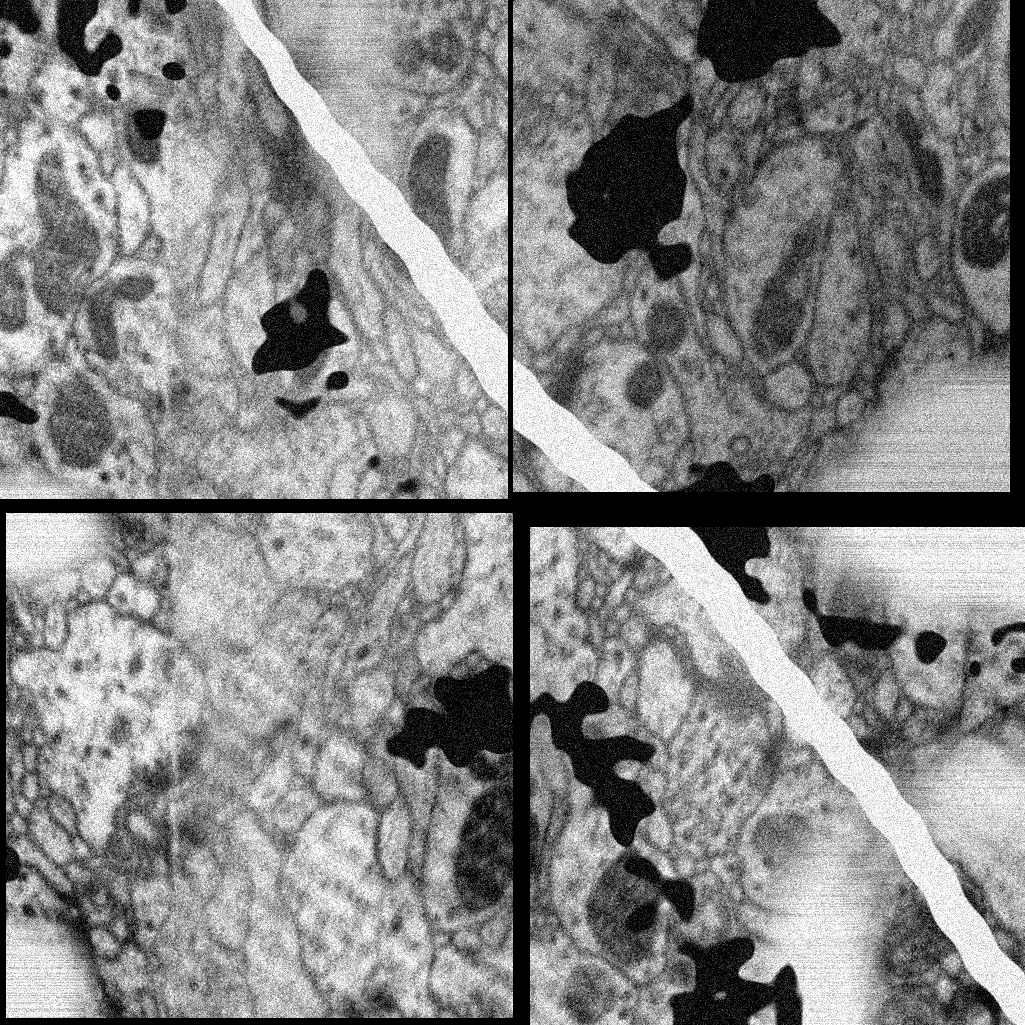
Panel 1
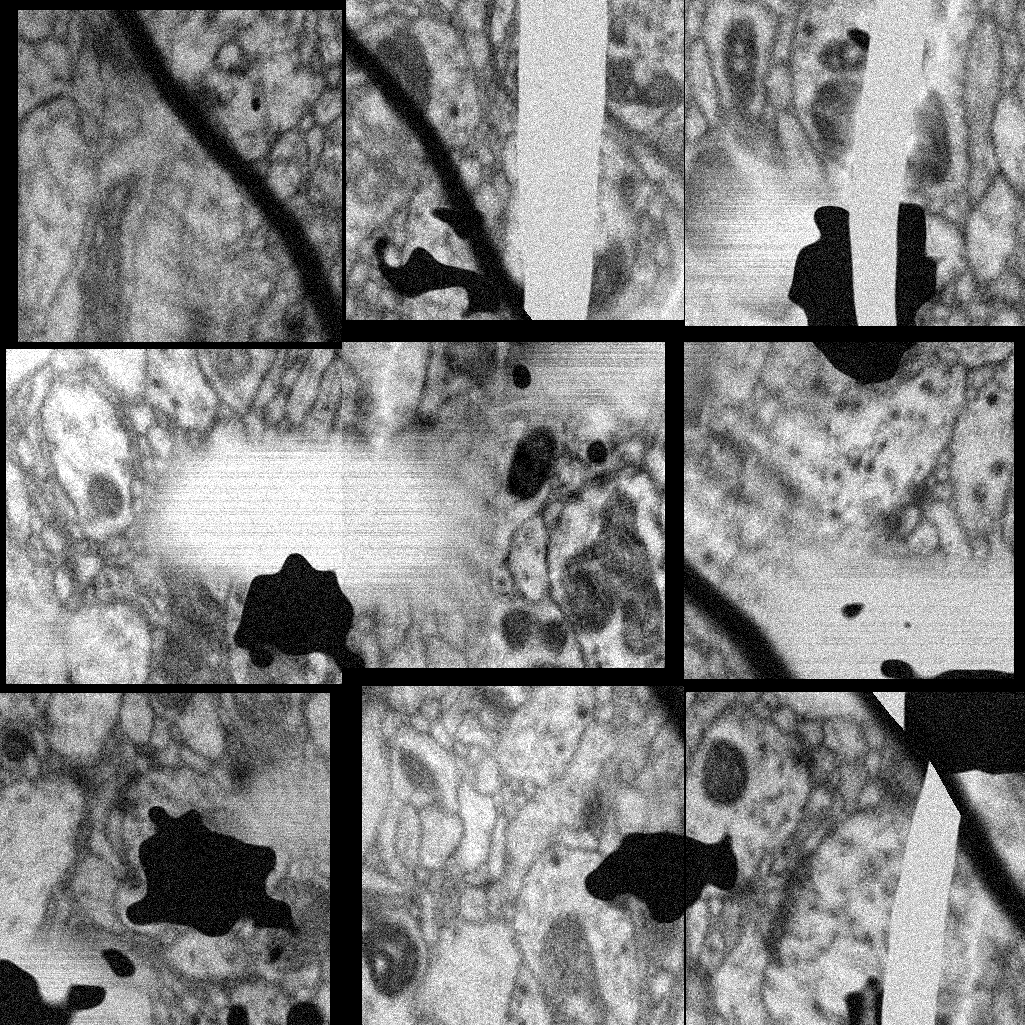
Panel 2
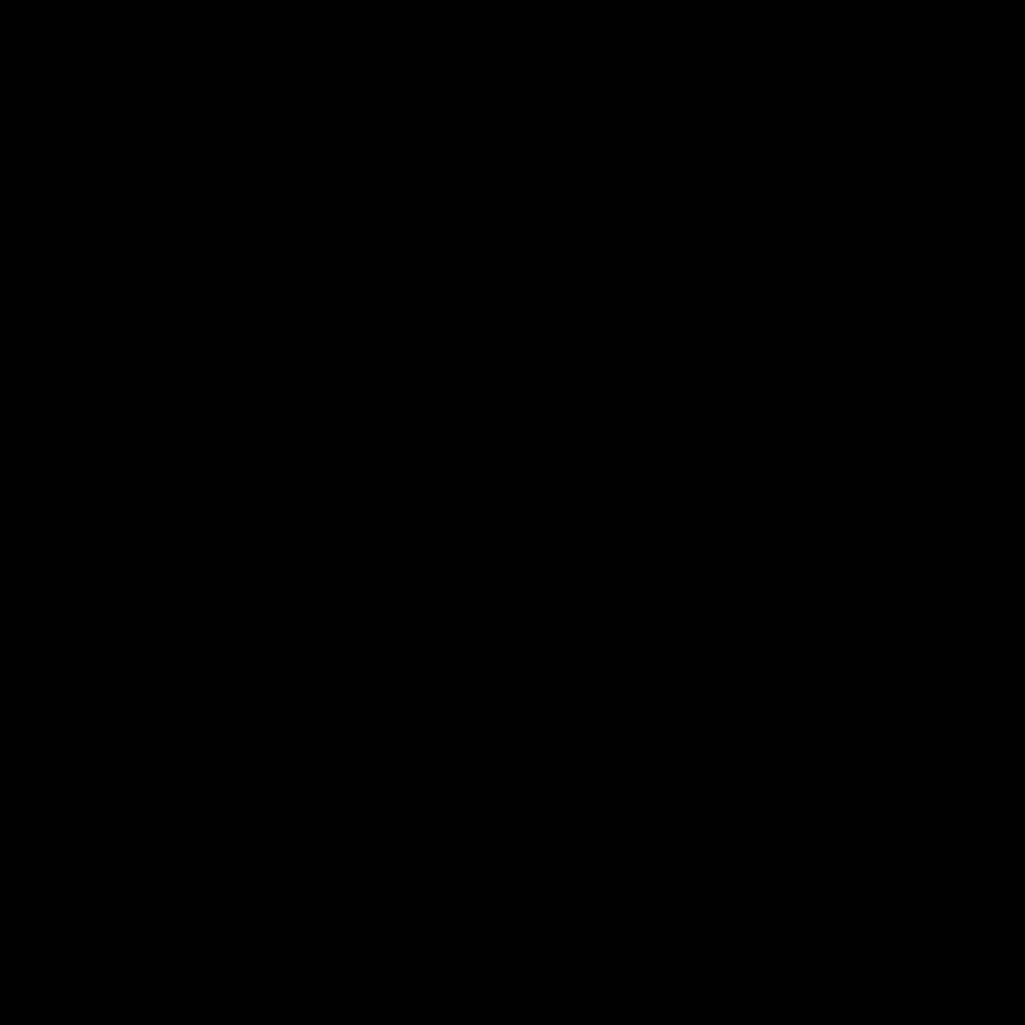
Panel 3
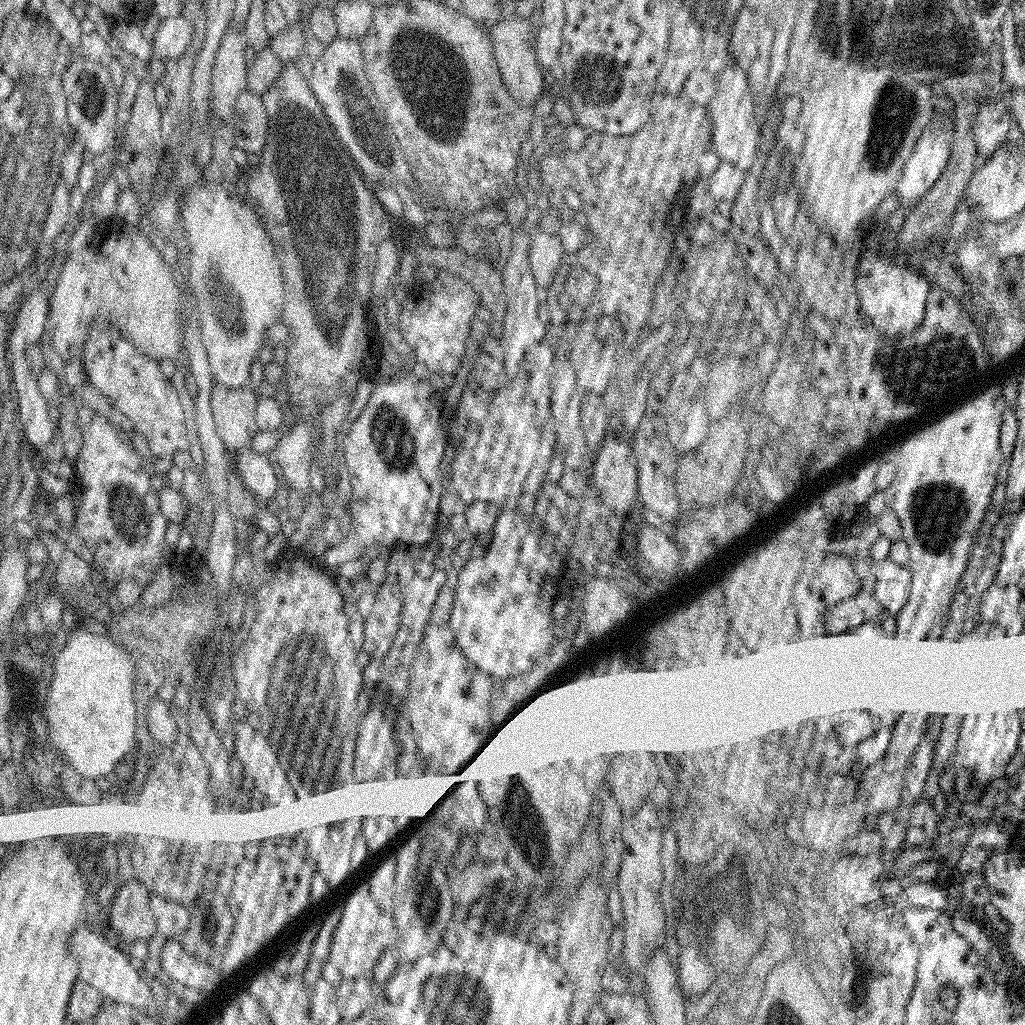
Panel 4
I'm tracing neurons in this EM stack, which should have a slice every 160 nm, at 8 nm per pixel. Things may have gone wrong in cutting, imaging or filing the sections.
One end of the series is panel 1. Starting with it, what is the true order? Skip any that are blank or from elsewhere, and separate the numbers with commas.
1, 2, 4

